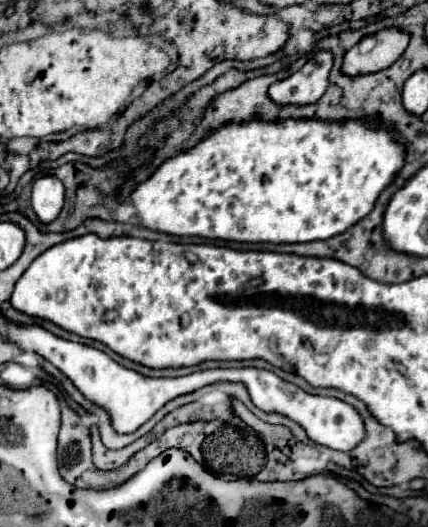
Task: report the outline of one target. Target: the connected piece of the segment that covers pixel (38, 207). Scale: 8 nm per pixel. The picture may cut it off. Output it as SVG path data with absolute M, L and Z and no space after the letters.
M54 175L38 179L32 187L32 209L42 223L50 223L58 217L64 205L64 185Z

